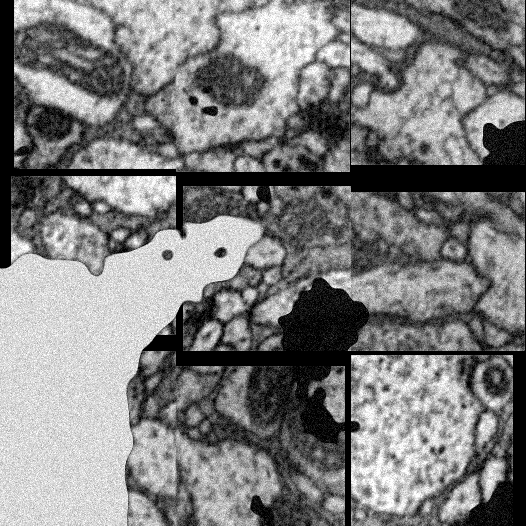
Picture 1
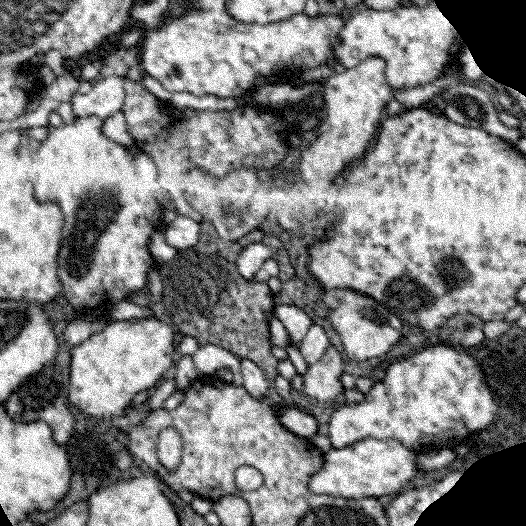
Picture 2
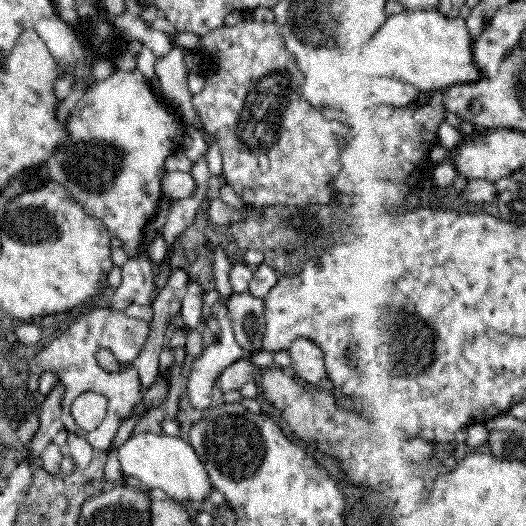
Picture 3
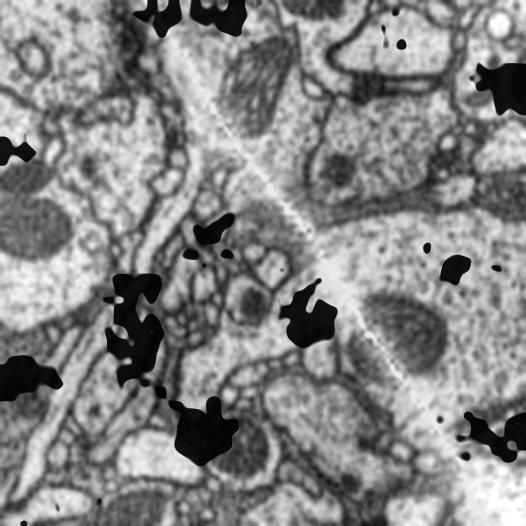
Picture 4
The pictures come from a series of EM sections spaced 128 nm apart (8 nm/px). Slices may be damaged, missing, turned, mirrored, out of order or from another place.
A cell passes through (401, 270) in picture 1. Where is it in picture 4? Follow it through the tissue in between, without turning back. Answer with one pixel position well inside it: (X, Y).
(513, 147)

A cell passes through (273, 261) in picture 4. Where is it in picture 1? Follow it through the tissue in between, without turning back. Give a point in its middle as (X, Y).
(211, 332)

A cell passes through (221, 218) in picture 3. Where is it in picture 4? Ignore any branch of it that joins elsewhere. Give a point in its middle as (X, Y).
(209, 203)

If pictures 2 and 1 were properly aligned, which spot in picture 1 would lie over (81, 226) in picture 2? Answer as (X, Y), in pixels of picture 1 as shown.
(193, 75)

